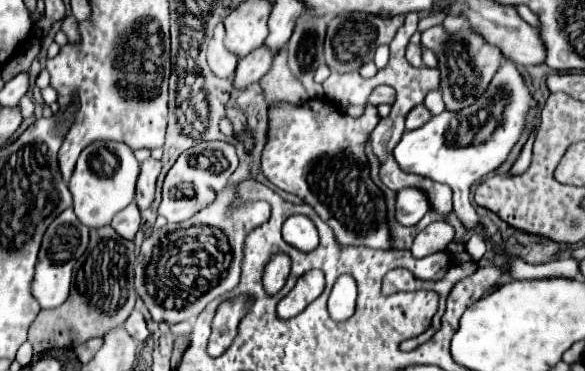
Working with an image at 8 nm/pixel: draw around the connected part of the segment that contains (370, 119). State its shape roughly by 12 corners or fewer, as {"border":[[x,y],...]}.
{"border":[[328,99],[270,109],[262,173],[336,231],[388,227],[364,145]]}

